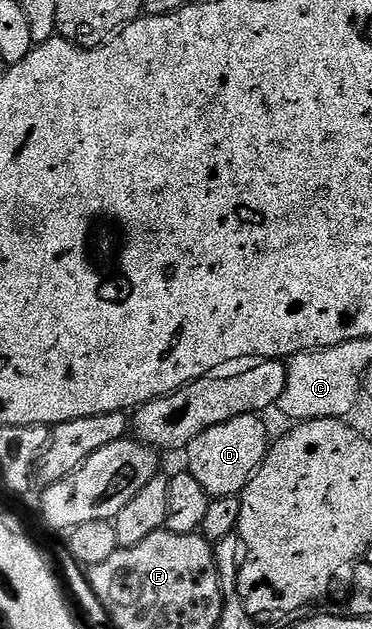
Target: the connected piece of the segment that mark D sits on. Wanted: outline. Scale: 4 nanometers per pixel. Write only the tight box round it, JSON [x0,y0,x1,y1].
[187,414,271,499]

